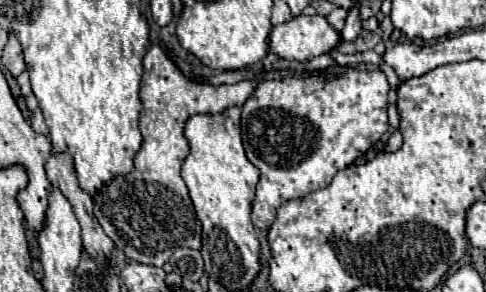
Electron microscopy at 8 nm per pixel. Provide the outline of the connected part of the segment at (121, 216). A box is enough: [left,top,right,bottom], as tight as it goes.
[93,46,257,266]

